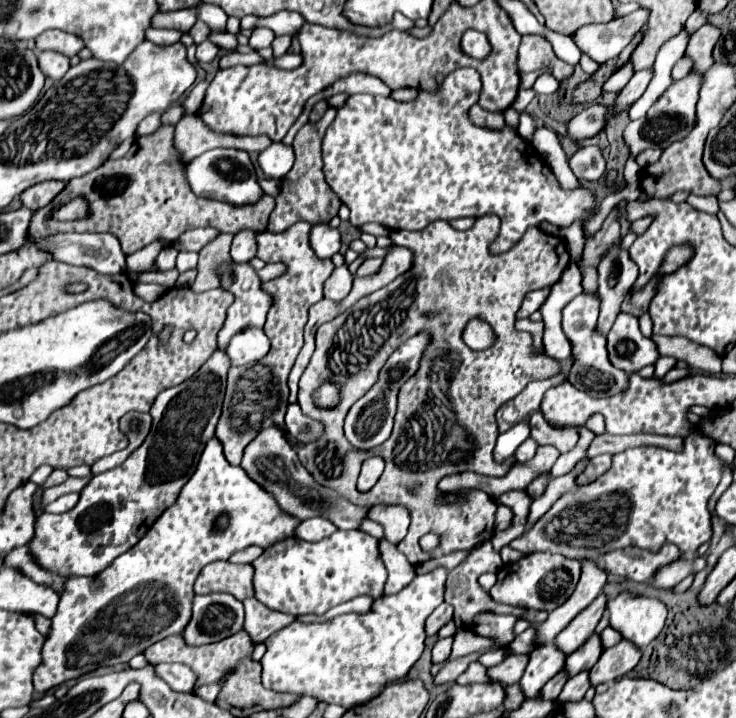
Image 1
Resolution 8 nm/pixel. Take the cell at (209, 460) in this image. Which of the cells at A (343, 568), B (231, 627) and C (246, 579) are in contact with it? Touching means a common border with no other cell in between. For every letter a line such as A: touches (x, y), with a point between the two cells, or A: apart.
A: touches (278, 542)
B: touches (191, 614)
C: touches (198, 576)

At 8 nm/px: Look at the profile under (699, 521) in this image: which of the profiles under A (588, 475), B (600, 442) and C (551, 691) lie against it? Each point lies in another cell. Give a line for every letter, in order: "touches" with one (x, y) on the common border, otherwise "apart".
A: touches (599, 475)
B: touches (652, 445)
C: apart

